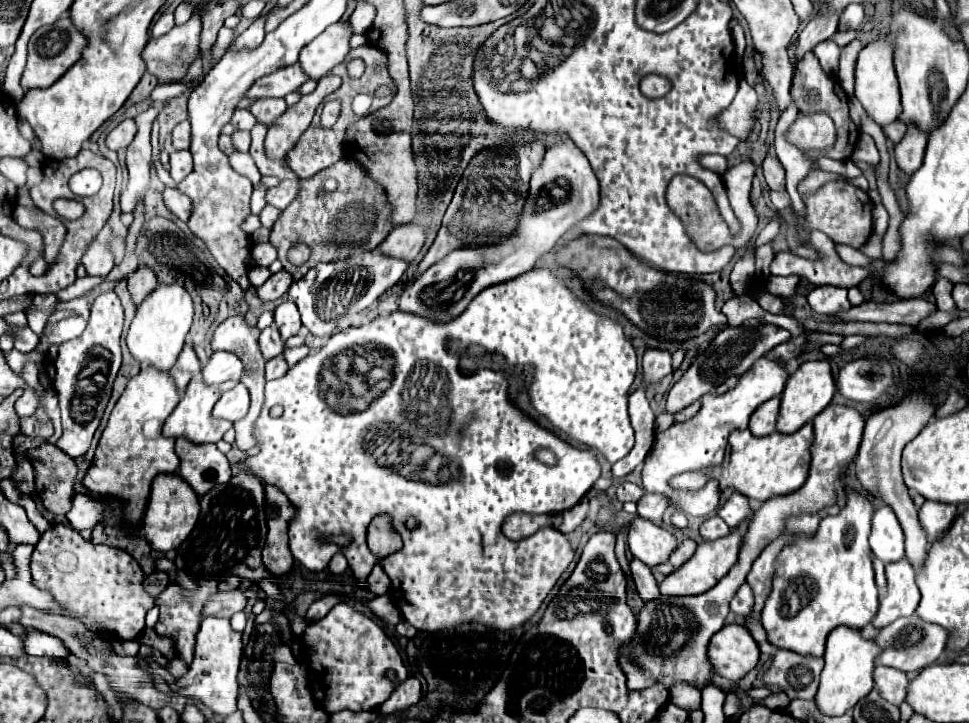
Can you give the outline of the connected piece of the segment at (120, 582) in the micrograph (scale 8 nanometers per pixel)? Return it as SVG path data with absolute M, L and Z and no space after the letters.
M61 522L41 534L41 540L31 554L31 576L33 584L49 590L61 608L103 622L105 630L121 640L135 640L143 632L145 614L153 606L153 598L141 586L143 570L125 550L95 546L89 540L83 540L71 526Z

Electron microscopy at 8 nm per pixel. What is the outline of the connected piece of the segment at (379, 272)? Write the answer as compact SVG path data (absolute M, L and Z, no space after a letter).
M369 250L353 258L317 264L301 280L291 284L289 296L301 312L303 326L313 336L331 336L335 334L335 326L343 314L357 314L367 310L385 290L399 282L407 266L409 262L401 258L381 254L379 250Z

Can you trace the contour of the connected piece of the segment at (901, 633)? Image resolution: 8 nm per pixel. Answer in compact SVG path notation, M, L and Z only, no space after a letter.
M913 614L909 618L899 618L893 624L885 626L883 630L879 630L877 636L873 636L873 640L877 640L877 644L883 648L883 652L877 658L877 664L891 666L909 674L927 668L941 656L949 640L949 630L937 624L923 622L921 618L917 618L917 614Z

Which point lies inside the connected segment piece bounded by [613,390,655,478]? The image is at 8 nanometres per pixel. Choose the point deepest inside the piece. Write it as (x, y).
(642, 418)

